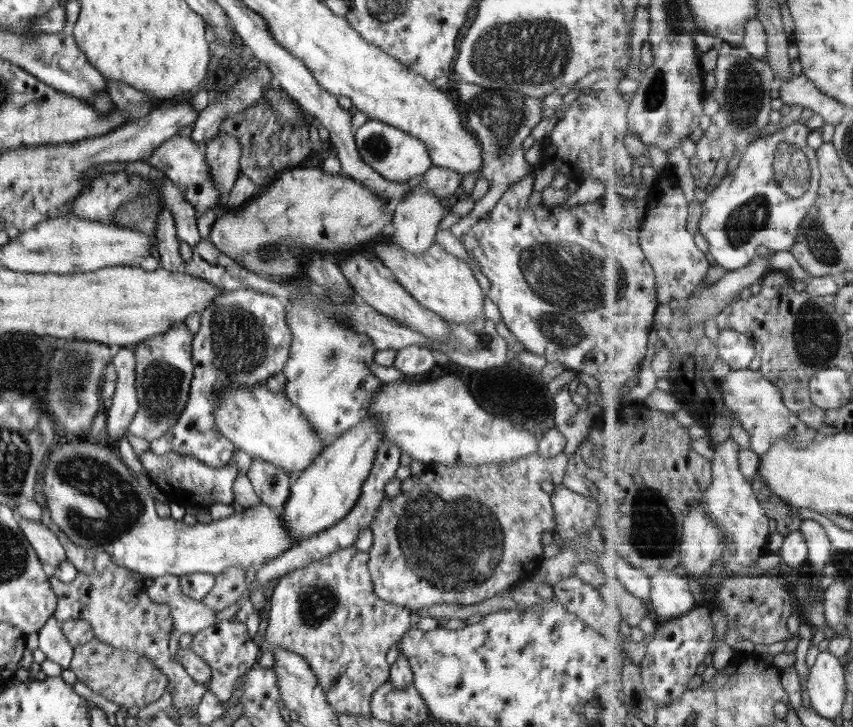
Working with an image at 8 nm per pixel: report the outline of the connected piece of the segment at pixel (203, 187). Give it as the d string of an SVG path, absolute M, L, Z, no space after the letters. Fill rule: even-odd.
M174 136L165 140L152 155L145 160L152 168L157 168L164 173L182 191L184 198L196 211L196 221L209 210L218 205L220 192L210 180L210 166L206 164L206 144L194 142L191 137Z

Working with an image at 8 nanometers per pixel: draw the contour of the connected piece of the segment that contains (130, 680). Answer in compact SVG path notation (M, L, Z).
M96 637L86 644L73 647L70 671L93 693L127 709L134 706L141 709L158 701L169 686L168 677L154 661L150 661L150 657L146 657L144 653L118 649Z

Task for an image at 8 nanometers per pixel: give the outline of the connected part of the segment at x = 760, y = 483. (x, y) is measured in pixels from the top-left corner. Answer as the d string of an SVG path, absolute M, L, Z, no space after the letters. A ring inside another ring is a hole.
M766 477L754 480L754 484L756 494L780 533L787 537L793 532L802 530L805 520L798 514L798 507L794 507L792 503L788 503L788 500L777 494Z

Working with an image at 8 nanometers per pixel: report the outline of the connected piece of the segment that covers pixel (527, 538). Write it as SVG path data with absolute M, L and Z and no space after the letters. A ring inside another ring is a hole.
M534 453L529 457L514 460L514 462L502 462L502 464L482 464L482 466L464 465L462 463L455 463L453 466L451 466L442 465L440 463L432 463L426 466L424 472L420 476L410 475L408 478L405 478L405 480L401 482L401 492L398 494L398 496L384 497L384 500L380 503L380 507L378 507L378 509L376 509L376 513L374 513L374 520L371 524L373 544L372 548L369 550L368 570L371 574L374 592L382 600L388 601L388 603L392 603L398 606L402 605L403 607L415 610L428 608L433 604L440 604L443 602L450 604L476 604L477 602L482 602L482 600L486 600L487 598L492 598L492 596L496 595L498 592L504 591L510 585L514 585L522 580L530 579L538 571L538 567L543 561L543 547L541 540L543 533L546 532L544 530L550 530L550 526L556 526L556 522L554 522L554 508L551 504L551 496L546 494L546 492L544 492L544 490L542 490L540 487L540 482L544 481L542 474L546 474L546 472L544 472L544 468L546 468L546 462L550 462L550 459L542 457L542 455L538 453Z

